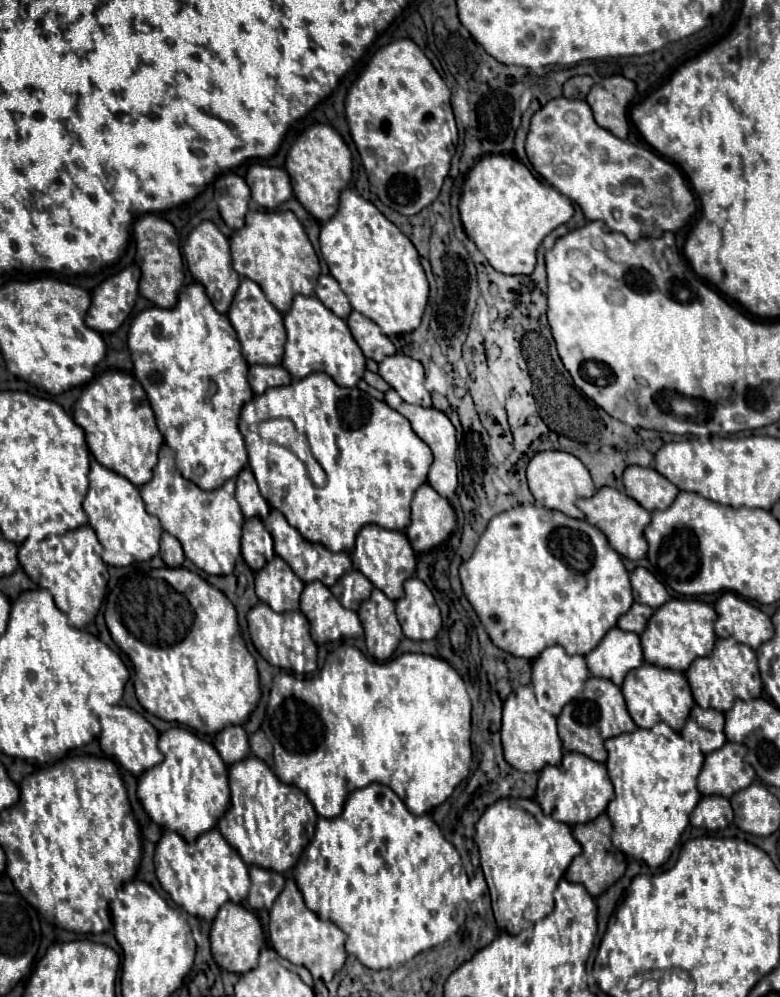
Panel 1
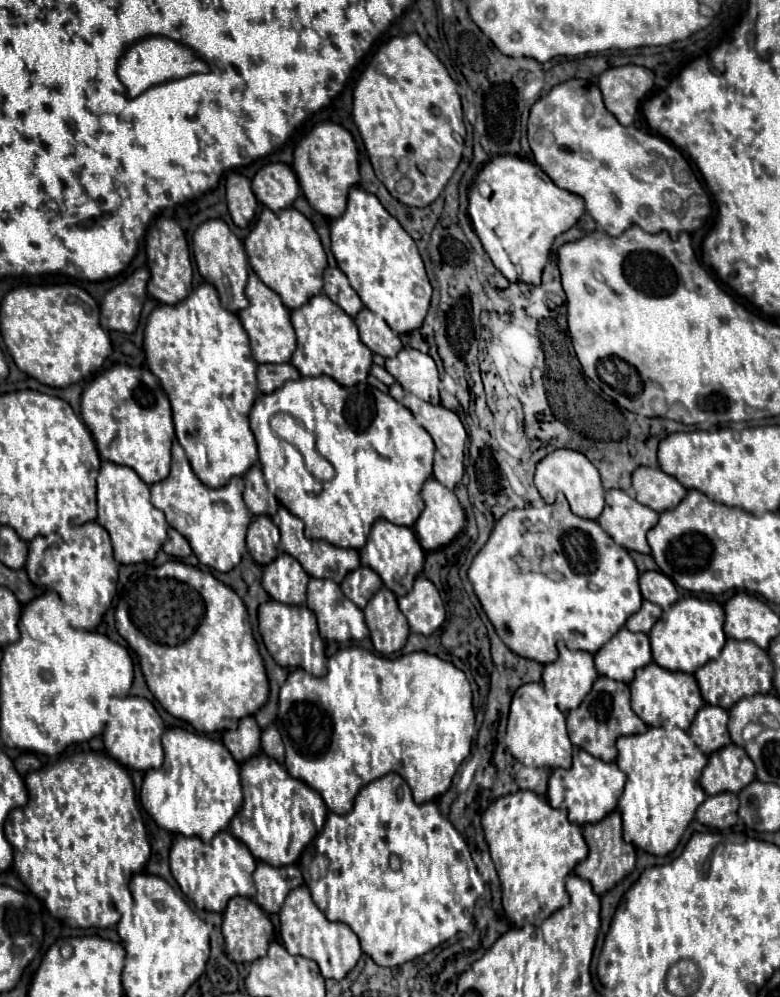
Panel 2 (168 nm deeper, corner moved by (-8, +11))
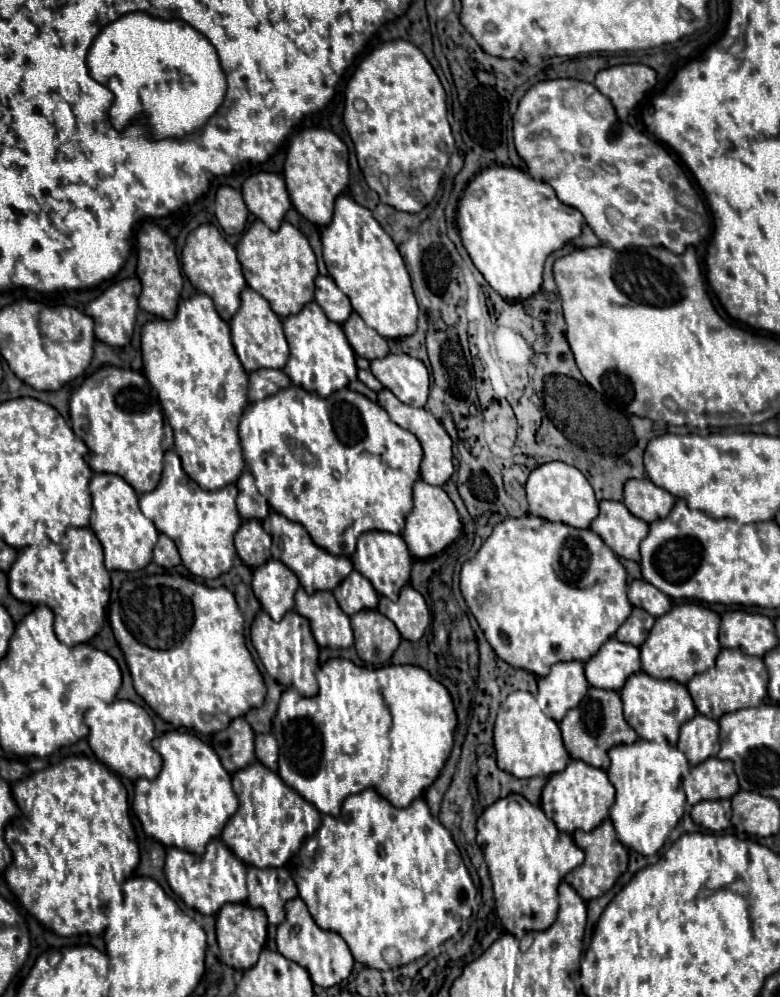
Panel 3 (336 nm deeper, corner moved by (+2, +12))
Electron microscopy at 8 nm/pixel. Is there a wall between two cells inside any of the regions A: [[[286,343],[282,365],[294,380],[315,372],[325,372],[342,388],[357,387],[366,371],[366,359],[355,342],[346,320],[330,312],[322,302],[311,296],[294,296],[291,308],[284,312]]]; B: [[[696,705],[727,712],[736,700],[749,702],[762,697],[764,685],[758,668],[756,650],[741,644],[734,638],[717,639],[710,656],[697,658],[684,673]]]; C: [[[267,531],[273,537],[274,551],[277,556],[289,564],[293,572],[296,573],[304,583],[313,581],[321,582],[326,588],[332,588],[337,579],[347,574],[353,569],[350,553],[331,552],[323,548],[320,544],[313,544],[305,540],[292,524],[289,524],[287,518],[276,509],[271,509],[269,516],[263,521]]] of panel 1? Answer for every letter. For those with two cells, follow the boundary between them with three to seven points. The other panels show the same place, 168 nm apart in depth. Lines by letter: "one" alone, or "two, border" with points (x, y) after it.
A: one
B: one
C: one

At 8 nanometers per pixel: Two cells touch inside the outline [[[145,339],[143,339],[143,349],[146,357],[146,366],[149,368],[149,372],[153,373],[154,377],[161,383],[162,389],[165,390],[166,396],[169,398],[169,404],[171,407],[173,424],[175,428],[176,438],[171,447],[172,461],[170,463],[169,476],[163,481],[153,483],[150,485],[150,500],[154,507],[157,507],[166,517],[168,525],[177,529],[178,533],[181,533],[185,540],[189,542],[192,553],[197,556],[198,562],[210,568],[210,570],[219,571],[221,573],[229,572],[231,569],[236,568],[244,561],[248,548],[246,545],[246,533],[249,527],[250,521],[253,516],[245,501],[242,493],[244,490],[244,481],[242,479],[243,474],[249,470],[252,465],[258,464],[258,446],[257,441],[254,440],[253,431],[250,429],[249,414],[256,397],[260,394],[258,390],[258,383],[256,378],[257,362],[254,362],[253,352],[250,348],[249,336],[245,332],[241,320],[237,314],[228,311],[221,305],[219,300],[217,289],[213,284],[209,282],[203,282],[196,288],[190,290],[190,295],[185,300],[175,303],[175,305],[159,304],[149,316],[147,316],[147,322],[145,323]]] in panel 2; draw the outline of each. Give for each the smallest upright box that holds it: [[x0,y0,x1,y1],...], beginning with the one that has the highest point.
[[143,282,260,488],[150,439,253,573]]

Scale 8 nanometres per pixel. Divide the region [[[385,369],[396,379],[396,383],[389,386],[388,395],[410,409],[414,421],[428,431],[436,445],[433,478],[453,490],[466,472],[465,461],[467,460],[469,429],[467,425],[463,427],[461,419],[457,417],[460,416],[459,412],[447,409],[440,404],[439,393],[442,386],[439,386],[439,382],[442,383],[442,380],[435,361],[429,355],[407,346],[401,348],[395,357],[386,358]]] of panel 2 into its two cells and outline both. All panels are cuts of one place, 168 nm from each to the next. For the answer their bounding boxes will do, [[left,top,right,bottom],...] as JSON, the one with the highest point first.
[[385,346,442,405],[388,383,468,489]]

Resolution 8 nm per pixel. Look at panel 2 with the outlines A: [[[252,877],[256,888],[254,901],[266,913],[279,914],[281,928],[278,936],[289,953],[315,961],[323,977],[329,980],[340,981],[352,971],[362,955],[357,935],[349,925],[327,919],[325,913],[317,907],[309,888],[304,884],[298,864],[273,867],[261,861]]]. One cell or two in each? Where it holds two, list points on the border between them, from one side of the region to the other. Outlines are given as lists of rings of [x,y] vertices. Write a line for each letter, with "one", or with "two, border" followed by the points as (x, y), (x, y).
A: two, border (303, 884), (293, 888), (287, 894), (279, 909), (279, 913)

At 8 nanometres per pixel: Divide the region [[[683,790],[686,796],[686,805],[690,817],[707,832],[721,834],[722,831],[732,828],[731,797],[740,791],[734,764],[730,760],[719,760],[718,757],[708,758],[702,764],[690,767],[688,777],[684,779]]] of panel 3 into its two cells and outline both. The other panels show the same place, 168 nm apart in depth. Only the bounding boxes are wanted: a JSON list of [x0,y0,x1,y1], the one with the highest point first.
[[683,758,740,808],[688,799,732,834]]

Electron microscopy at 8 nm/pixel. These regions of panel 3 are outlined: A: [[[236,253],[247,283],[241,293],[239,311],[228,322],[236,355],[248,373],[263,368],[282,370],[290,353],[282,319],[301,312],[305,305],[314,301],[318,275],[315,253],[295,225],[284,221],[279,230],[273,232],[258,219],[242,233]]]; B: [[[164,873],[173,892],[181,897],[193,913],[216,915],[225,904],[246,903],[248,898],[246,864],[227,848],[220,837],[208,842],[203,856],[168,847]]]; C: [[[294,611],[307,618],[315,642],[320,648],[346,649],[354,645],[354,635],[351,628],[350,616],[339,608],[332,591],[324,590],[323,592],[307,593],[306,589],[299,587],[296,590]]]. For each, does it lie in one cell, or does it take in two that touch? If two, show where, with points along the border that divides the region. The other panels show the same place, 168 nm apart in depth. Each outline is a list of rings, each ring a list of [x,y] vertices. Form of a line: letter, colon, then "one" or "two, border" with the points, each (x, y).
A: two, border (247, 287), (254, 289), (282, 318)
B: one
C: one

